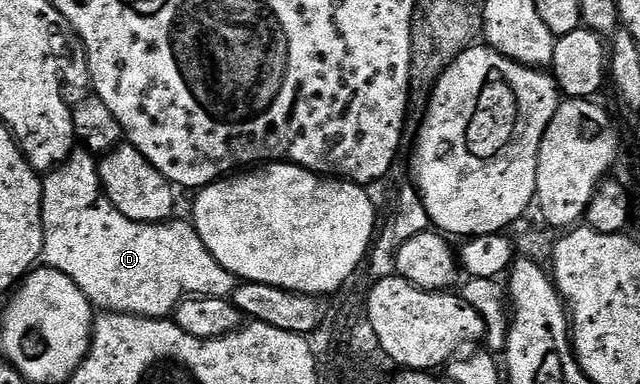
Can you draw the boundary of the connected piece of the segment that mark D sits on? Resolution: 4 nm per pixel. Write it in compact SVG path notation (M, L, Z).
M79 147L76 148L70 155L68 155L66 161L63 164L58 165L56 169L50 170L42 178L43 183L43 255L41 258L42 264L46 266L48 269L56 269L57 271L61 271L61 275L69 275L69 279L73 279L73 283L77 283L77 287L81 290L82 293L85 294L88 301L91 302L92 306L96 310L106 311L108 313L128 313L129 315L133 315L134 317L158 317L160 319L167 319L172 316L175 312L175 308L178 307L179 302L190 298L192 295L195 297L225 297L230 298L231 292L235 290L237 279L230 273L228 269L225 267L221 267L221 263L217 263L217 259L213 259L213 255L209 251L209 247L205 247L205 243L201 239L201 235L195 230L194 224L190 220L187 221L179 221L180 219L172 219L169 221L161 221L157 225L146 225L145 223L141 223L140 221L134 221L133 219L125 219L125 215L121 215L121 211L117 211L117 207L113 207L113 203L110 199L108 199L103 193L103 184L101 183L101 179L99 178L99 167L96 161L96 158L92 156L92 154L88 153L86 149Z

